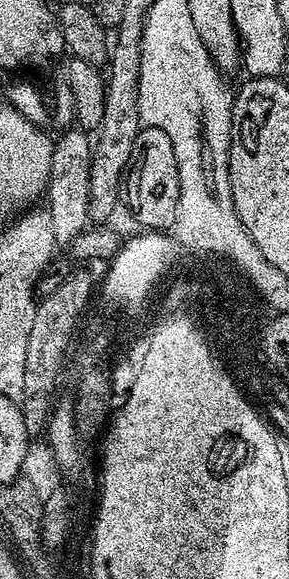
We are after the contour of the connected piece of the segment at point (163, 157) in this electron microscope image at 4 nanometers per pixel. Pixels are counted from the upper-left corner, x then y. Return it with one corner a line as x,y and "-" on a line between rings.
145,126
135,136
135,148
131,148
131,160
123,179
123,198
133,205
133,214
137,217
138,227
146,231
168,231
175,220
175,212
179,204
179,168
175,164
175,148
171,148
171,140
167,132
159,132
159,128

